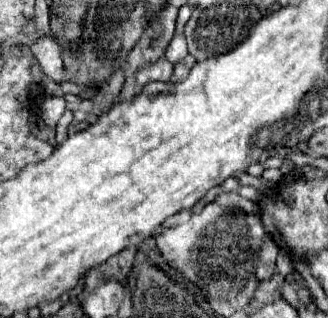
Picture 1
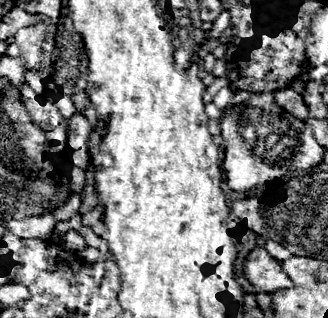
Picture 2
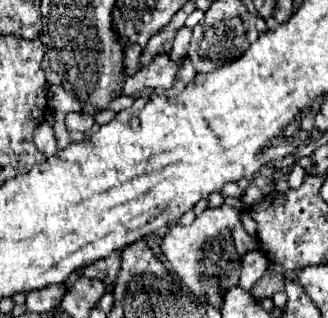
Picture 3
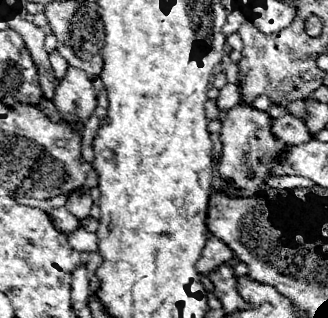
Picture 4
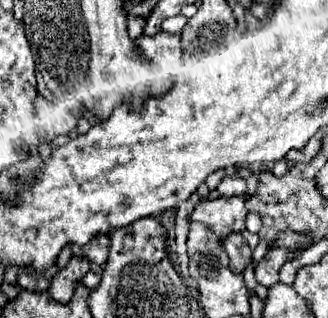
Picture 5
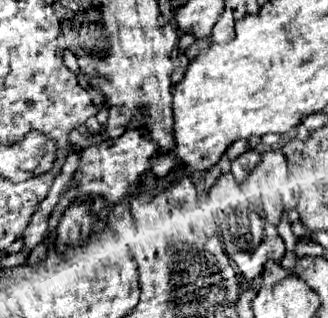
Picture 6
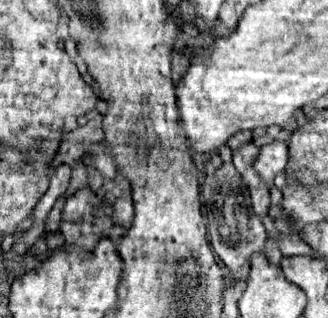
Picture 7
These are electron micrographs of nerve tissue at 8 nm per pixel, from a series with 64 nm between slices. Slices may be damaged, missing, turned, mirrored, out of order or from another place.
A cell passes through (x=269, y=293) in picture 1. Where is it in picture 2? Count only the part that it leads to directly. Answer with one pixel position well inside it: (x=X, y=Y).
(x=319, y=107)

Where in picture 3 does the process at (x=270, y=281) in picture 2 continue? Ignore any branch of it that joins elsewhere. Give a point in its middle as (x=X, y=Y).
(x=84, y=296)

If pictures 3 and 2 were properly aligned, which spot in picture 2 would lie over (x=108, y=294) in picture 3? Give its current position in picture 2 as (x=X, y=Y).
(x=263, y=247)

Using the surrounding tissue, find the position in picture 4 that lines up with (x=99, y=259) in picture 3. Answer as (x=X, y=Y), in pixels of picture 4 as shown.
(x=209, y=255)

